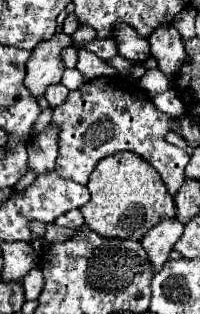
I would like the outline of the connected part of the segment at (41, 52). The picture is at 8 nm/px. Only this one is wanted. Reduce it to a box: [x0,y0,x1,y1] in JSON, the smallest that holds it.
[26,31,76,97]

